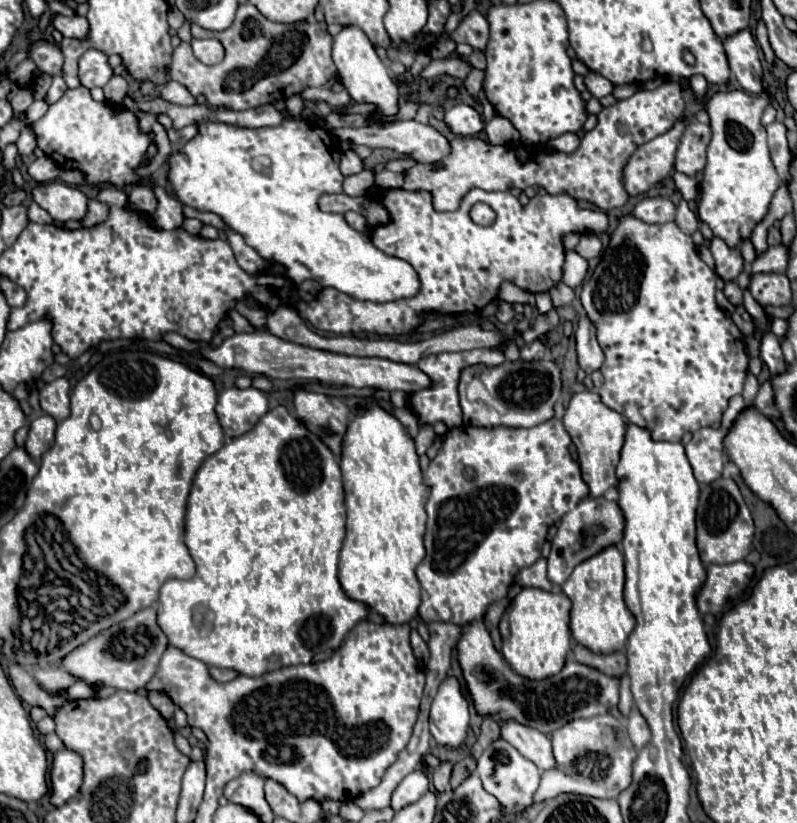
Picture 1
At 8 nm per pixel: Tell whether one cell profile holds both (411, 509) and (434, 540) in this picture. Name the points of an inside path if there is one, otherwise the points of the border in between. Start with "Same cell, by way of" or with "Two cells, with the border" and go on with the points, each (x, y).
Two cells, with the border (416, 575), (417, 567), (425, 558), (424, 536), (427, 522), (425, 505), (431, 492), (430, 486), (425, 481), (425, 473)

